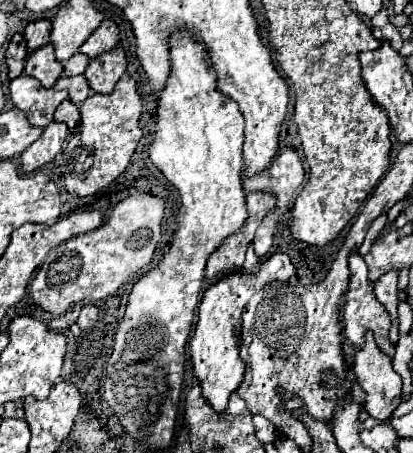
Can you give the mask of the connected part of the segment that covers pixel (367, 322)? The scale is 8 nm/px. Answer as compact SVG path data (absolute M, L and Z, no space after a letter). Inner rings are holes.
M351 255L349 259L351 263L351 283L349 283L349 291L345 293L345 307L343 307L343 315L345 315L345 337L349 339L349 343L353 343L355 347L363 347L365 345L365 333L367 331L373 331L375 339L377 339L377 345L379 349L389 355L393 359L395 355L395 343L389 343L389 327L391 327L391 319L389 319L389 313L387 309L377 301L375 293L373 293L373 281L369 281L367 273L367 265L365 261L359 257L359 255Z

